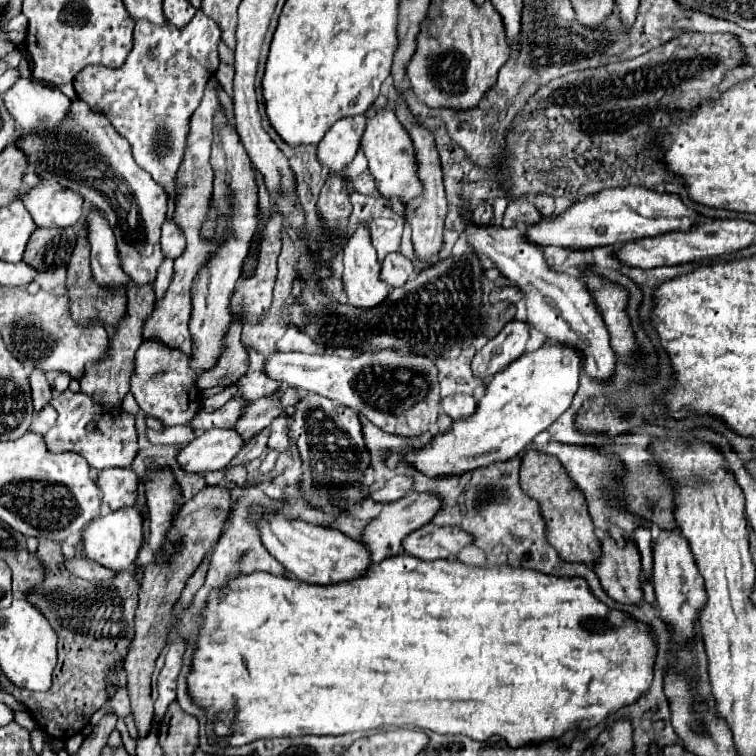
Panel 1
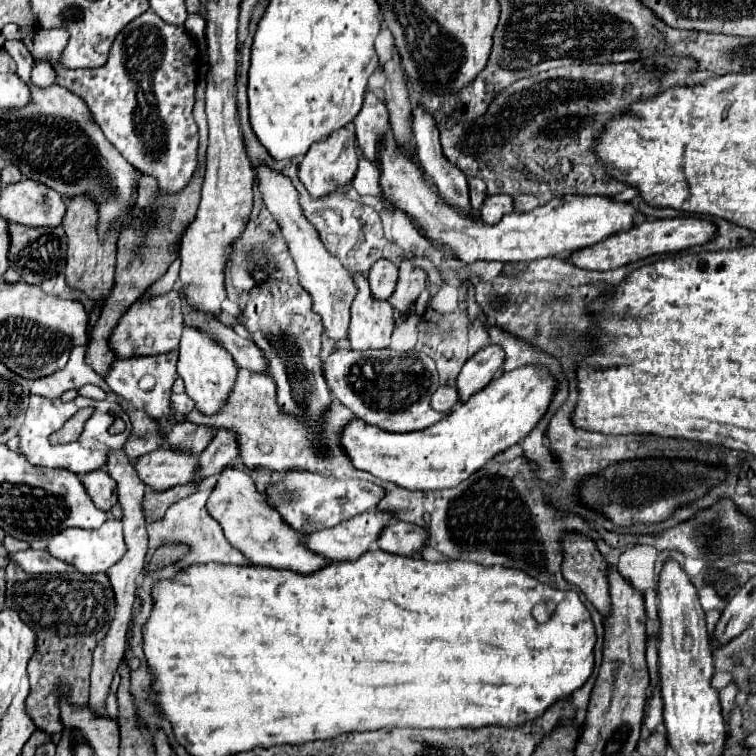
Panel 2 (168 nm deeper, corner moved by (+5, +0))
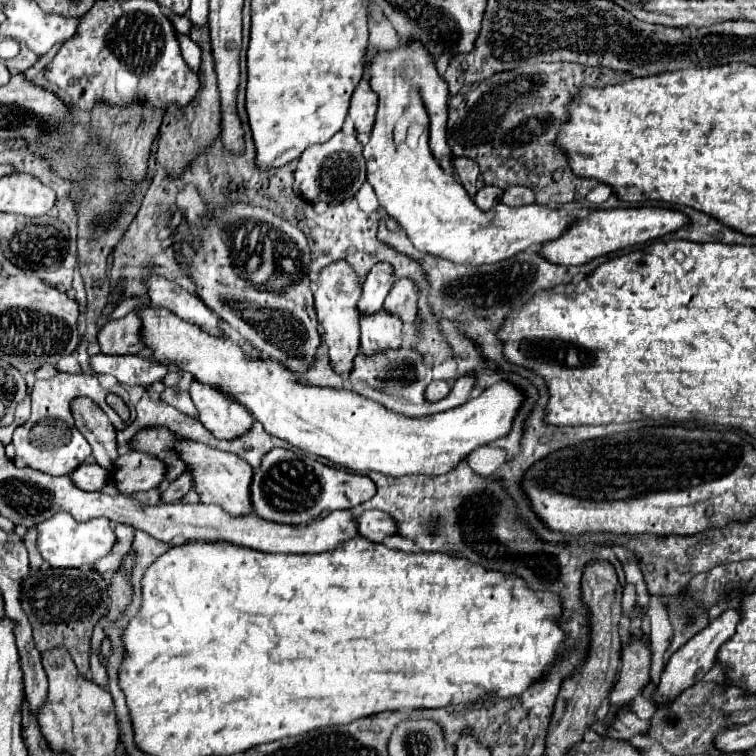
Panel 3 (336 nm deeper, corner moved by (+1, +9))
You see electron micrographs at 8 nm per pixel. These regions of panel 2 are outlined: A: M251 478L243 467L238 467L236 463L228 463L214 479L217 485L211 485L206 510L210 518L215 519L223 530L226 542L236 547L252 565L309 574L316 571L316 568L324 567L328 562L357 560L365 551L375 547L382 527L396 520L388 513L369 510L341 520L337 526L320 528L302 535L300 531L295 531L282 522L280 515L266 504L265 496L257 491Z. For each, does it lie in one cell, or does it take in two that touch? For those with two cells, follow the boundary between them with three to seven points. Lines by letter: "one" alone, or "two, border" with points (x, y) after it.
A: two, border (303, 535), (300, 540), (301, 543), (312, 553), (318, 554), (328, 561)

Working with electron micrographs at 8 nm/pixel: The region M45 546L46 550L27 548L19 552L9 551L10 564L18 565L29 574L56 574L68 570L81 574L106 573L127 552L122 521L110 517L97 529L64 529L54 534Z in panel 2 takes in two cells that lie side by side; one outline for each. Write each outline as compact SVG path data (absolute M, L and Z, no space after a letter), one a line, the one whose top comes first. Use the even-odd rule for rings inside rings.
M107 518L107 521L97 529L68 528L56 533L45 543L46 551L54 559L60 559L68 566L73 566L75 572L81 574L106 573L111 566L123 558L127 552L124 540L122 521Z
M27 548L23 551L9 551L10 564L18 565L29 574L56 574L74 570L60 559L54 559L46 550Z

